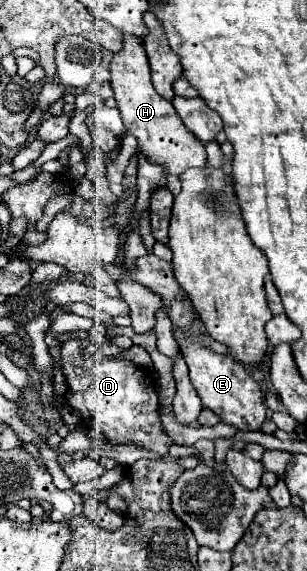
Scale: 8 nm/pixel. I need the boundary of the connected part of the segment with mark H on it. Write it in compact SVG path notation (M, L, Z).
M124 34L122 50L116 52L110 62L110 76L114 98L128 132L136 136L142 154L146 154L152 162L158 162L166 168L168 190L172 194L178 194L180 190L178 174L184 172L188 166L206 166L206 152L204 146L196 140L196 136L184 128L172 102L168 102L154 90L146 50L142 42L132 34Z

